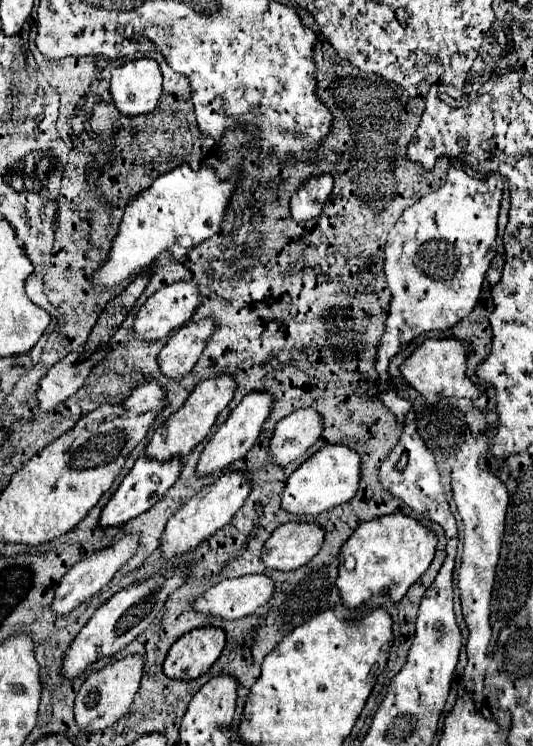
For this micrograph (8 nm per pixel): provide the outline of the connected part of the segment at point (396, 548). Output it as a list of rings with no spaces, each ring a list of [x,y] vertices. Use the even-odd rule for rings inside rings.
[[[393,514],[363,522],[351,534],[351,538],[341,548],[341,558],[353,556],[357,566],[351,572],[339,570],[337,588],[341,594],[341,602],[347,610],[355,610],[365,604],[369,598],[385,594],[391,602],[399,602],[407,588],[419,580],[419,576],[429,568],[437,548],[437,536],[421,526],[417,520]]]

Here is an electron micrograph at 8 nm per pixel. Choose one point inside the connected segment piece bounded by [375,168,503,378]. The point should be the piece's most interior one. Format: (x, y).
(436, 256)

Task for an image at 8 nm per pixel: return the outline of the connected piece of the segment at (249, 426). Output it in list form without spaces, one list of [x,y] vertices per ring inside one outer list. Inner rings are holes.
[[[251,392],[247,394],[241,404],[229,414],[229,418],[219,426],[219,430],[215,432],[215,436],[205,444],[205,450],[197,462],[197,476],[207,476],[207,474],[215,474],[219,470],[225,470],[229,464],[237,462],[239,458],[243,458],[251,446],[255,444],[257,436],[261,434],[261,426],[267,420],[271,410],[271,396],[265,392]]]

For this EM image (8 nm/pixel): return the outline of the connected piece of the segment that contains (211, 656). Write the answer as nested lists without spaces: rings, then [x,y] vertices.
[[[195,628],[183,634],[171,648],[163,662],[163,672],[169,678],[195,680],[203,676],[221,656],[225,646],[225,632],[221,628]]]

